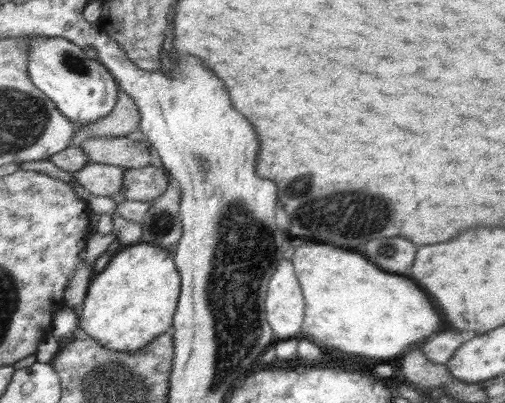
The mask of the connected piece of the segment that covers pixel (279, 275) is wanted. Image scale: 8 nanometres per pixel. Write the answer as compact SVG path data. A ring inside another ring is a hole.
M281 261L269 281L269 293L265 299L267 321L277 339L301 333L304 297L289 261Z

